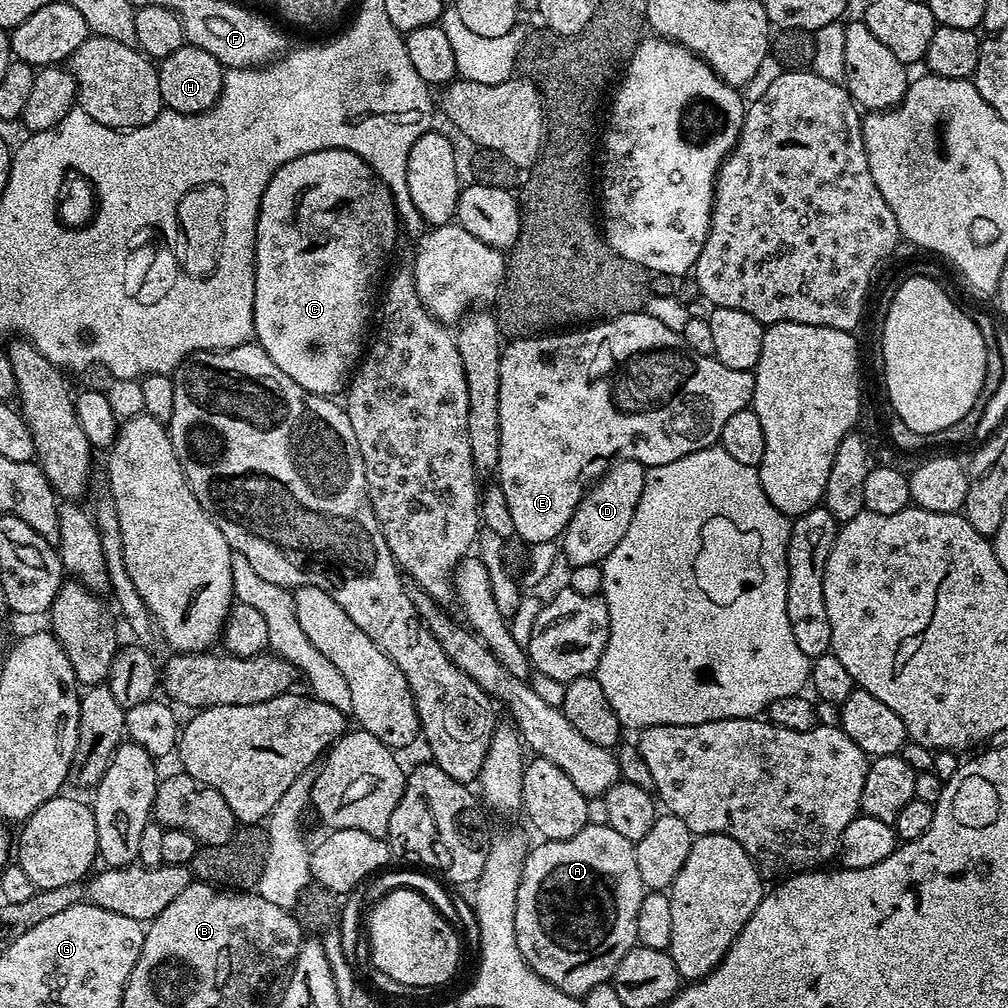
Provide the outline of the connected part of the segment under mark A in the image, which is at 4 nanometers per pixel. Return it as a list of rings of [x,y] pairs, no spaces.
[[[590,822],[582,830],[578,830],[578,834],[574,834],[574,838],[544,840],[540,842],[540,845],[533,852],[531,849],[525,855],[522,878],[518,882],[516,909],[514,910],[516,945],[522,954],[522,958],[530,966],[530,970],[534,970],[534,974],[546,978],[546,982],[550,982],[550,986],[558,986],[558,990],[562,990],[562,994],[570,994],[577,998],[583,998],[594,986],[609,983],[614,970],[618,966],[618,962],[622,962],[622,958],[626,958],[626,954],[631,948],[637,947],[636,922],[638,920],[638,906],[642,904],[642,898],[646,891],[642,882],[642,874],[638,874],[638,862],[636,861],[636,849],[633,841],[622,838],[622,834],[618,834],[618,830],[614,830],[606,822],[599,823]]]

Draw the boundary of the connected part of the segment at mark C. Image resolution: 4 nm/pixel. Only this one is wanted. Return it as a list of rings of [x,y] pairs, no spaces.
[[[345,148],[318,150],[310,154],[302,154],[286,166],[282,166],[270,178],[270,186],[266,186],[266,194],[262,194],[262,206],[258,210],[258,226],[256,227],[256,289],[254,290],[254,330],[255,343],[261,344],[270,354],[270,358],[282,370],[282,374],[290,374],[298,386],[307,392],[319,396],[335,397],[335,392],[343,393],[346,381],[353,375],[365,347],[364,331],[368,328],[368,319],[373,319],[372,295],[376,292],[376,283],[380,280],[380,271],[396,244],[396,208],[392,205],[393,189],[386,187],[376,172],[362,157]]]

